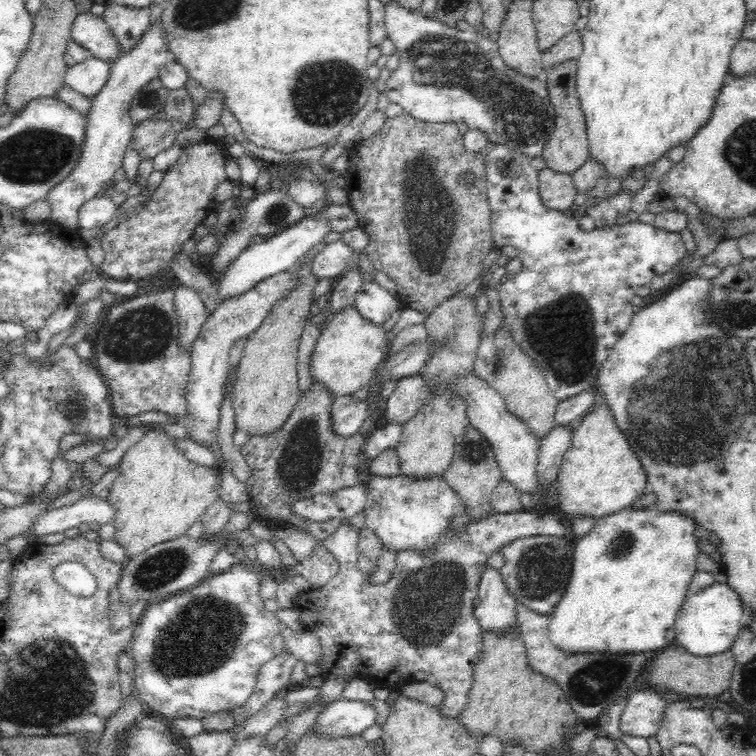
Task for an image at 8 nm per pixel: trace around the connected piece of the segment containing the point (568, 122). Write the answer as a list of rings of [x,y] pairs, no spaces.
[[[566,60],[544,70],[550,103],[555,109],[555,130],[544,145],[541,156],[547,167],[556,172],[573,174],[590,156],[587,125],[577,93],[577,60]]]

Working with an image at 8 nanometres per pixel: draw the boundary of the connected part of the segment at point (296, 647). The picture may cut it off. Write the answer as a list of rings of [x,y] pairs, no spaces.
[[[286,625],[283,626],[284,650],[289,651],[296,657],[297,661],[303,661],[306,665],[317,663],[324,651],[320,644],[319,636],[312,631],[303,630],[292,633]]]

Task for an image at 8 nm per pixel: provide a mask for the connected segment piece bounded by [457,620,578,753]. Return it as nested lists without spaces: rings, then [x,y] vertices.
[[[517,620],[506,632],[483,631],[482,648],[473,668],[473,685],[468,696],[466,708],[457,717],[468,729],[470,736],[478,739],[484,738],[486,734],[495,734],[503,743],[517,740],[526,750],[538,753],[560,744],[566,734],[576,735],[574,724],[578,716],[566,698],[563,688],[549,676],[536,672],[528,665],[528,651]]]

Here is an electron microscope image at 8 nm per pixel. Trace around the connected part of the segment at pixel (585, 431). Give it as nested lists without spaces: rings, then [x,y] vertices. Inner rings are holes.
[[[607,403],[588,413],[574,430],[570,448],[564,453],[557,474],[557,499],[566,516],[590,516],[598,520],[632,506],[647,488],[647,474],[638,455],[618,428]]]

